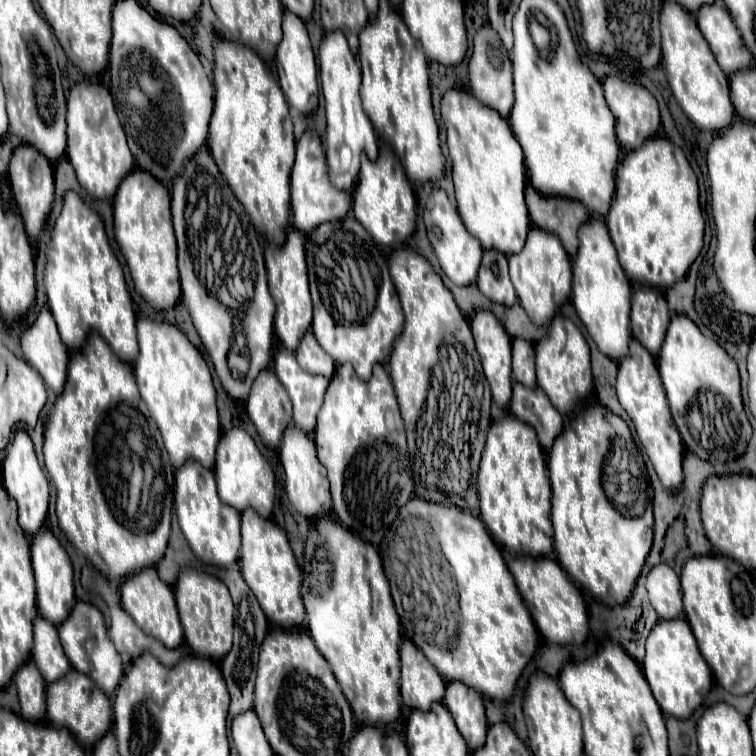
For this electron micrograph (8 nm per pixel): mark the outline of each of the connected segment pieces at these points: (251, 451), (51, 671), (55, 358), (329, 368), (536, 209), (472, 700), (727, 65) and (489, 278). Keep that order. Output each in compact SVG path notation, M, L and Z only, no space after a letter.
M232 428L222 434L216 454L214 476L218 484L218 496L224 504L230 504L238 512L244 512L246 508L254 508L254 512L258 512L262 518L270 518L274 508L274 494L276 494L274 472L266 462L266 458L256 448L248 432L244 432L242 428Z
M36 616L34 620L34 652L32 660L42 672L46 682L60 680L68 668L70 662L66 660L66 654L62 652L60 640L58 640L58 630L54 624L44 620L42 616Z
M42 308L36 322L22 334L20 344L24 358L32 364L32 368L38 370L56 394L62 394L68 372L68 350L58 336L48 308Z
M310 330L304 334L304 338L300 340L294 354L296 354L298 364L302 364L302 368L306 368L306 372L310 372L310 374L320 374L330 380L336 372L334 360L318 346L318 342Z
M530 184L526 186L526 204L532 224L544 232L556 234L568 256L574 258L574 252L578 252L578 228L588 222L588 210L580 202L546 198Z
M450 682L446 688L444 706L452 714L470 750L482 748L486 740L486 732L488 732L488 720L484 716L482 694L472 688L466 688L462 682Z
M716 2L712 6L702 6L696 14L696 24L710 44L718 66L726 74L734 74L738 70L746 70L752 64L752 56L744 46L736 24L732 22L728 10Z
M494 250L484 252L476 284L480 292L496 304L512 306L516 302L516 292L508 276L508 258L500 252Z

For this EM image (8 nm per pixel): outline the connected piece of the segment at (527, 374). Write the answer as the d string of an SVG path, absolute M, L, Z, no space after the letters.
M520 338L512 342L512 374L514 374L514 380L520 384L526 384L526 388L536 386L534 346Z

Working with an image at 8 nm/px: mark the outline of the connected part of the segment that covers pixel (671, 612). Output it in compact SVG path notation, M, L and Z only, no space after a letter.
M658 564L648 574L648 596L662 620L674 620L682 616L682 590L680 578L668 564Z

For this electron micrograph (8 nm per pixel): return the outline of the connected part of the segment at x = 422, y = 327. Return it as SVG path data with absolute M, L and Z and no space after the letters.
M404 246L392 252L390 256L390 276L394 280L396 292L402 302L404 310L404 332L394 342L394 350L388 362L388 372L398 396L400 414L406 426L407 444L416 444L416 426L428 396L428 386L432 378L432 368L438 362L440 348L446 344L452 344L454 340L460 340L466 348L466 352L472 356L474 340L468 322L460 314L452 292L444 286L442 278L434 272L430 262L420 256L416 250Z

